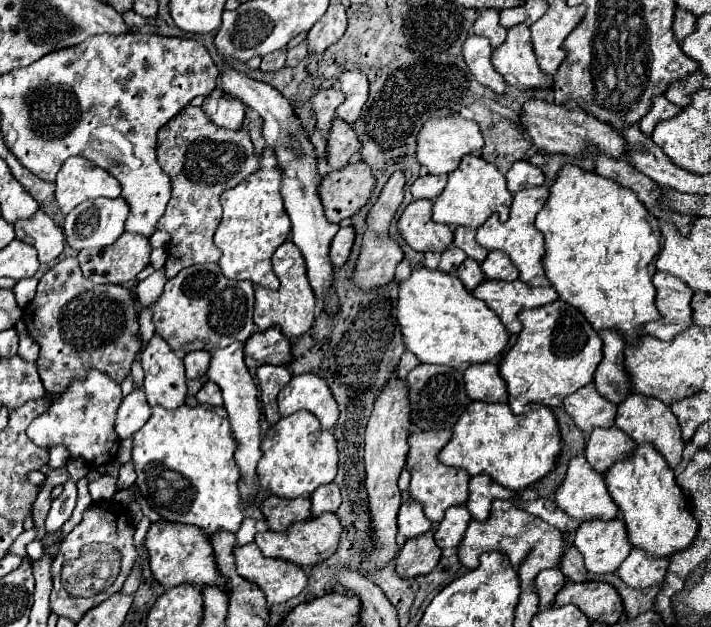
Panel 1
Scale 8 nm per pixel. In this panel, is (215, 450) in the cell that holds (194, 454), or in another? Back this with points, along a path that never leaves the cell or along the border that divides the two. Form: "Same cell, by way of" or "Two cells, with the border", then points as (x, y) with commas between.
Same cell, by way of (203, 451)

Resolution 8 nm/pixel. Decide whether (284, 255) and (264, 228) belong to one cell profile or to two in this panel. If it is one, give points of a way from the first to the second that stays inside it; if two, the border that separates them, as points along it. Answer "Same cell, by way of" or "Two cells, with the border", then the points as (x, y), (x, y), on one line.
Two cells, with the border (254, 285), (270, 288), (274, 291), (280, 288), (280, 280), (275, 276), (272, 269), (272, 257), (274, 251), (281, 244), (289, 240)

